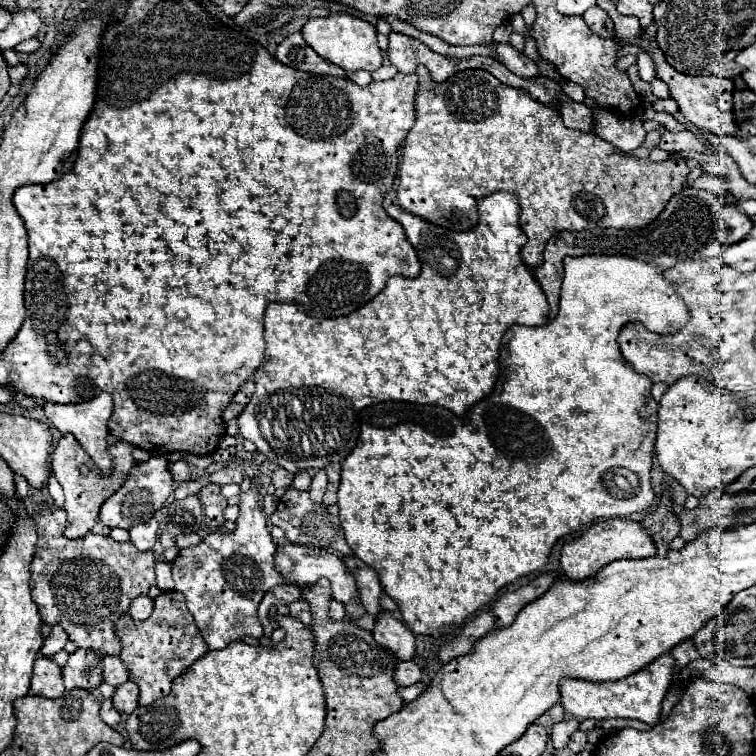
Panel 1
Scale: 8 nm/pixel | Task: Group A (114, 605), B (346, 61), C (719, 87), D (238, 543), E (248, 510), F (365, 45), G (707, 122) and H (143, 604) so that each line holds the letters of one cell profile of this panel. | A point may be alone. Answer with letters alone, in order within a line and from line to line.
A
B F
C G
D E
H

